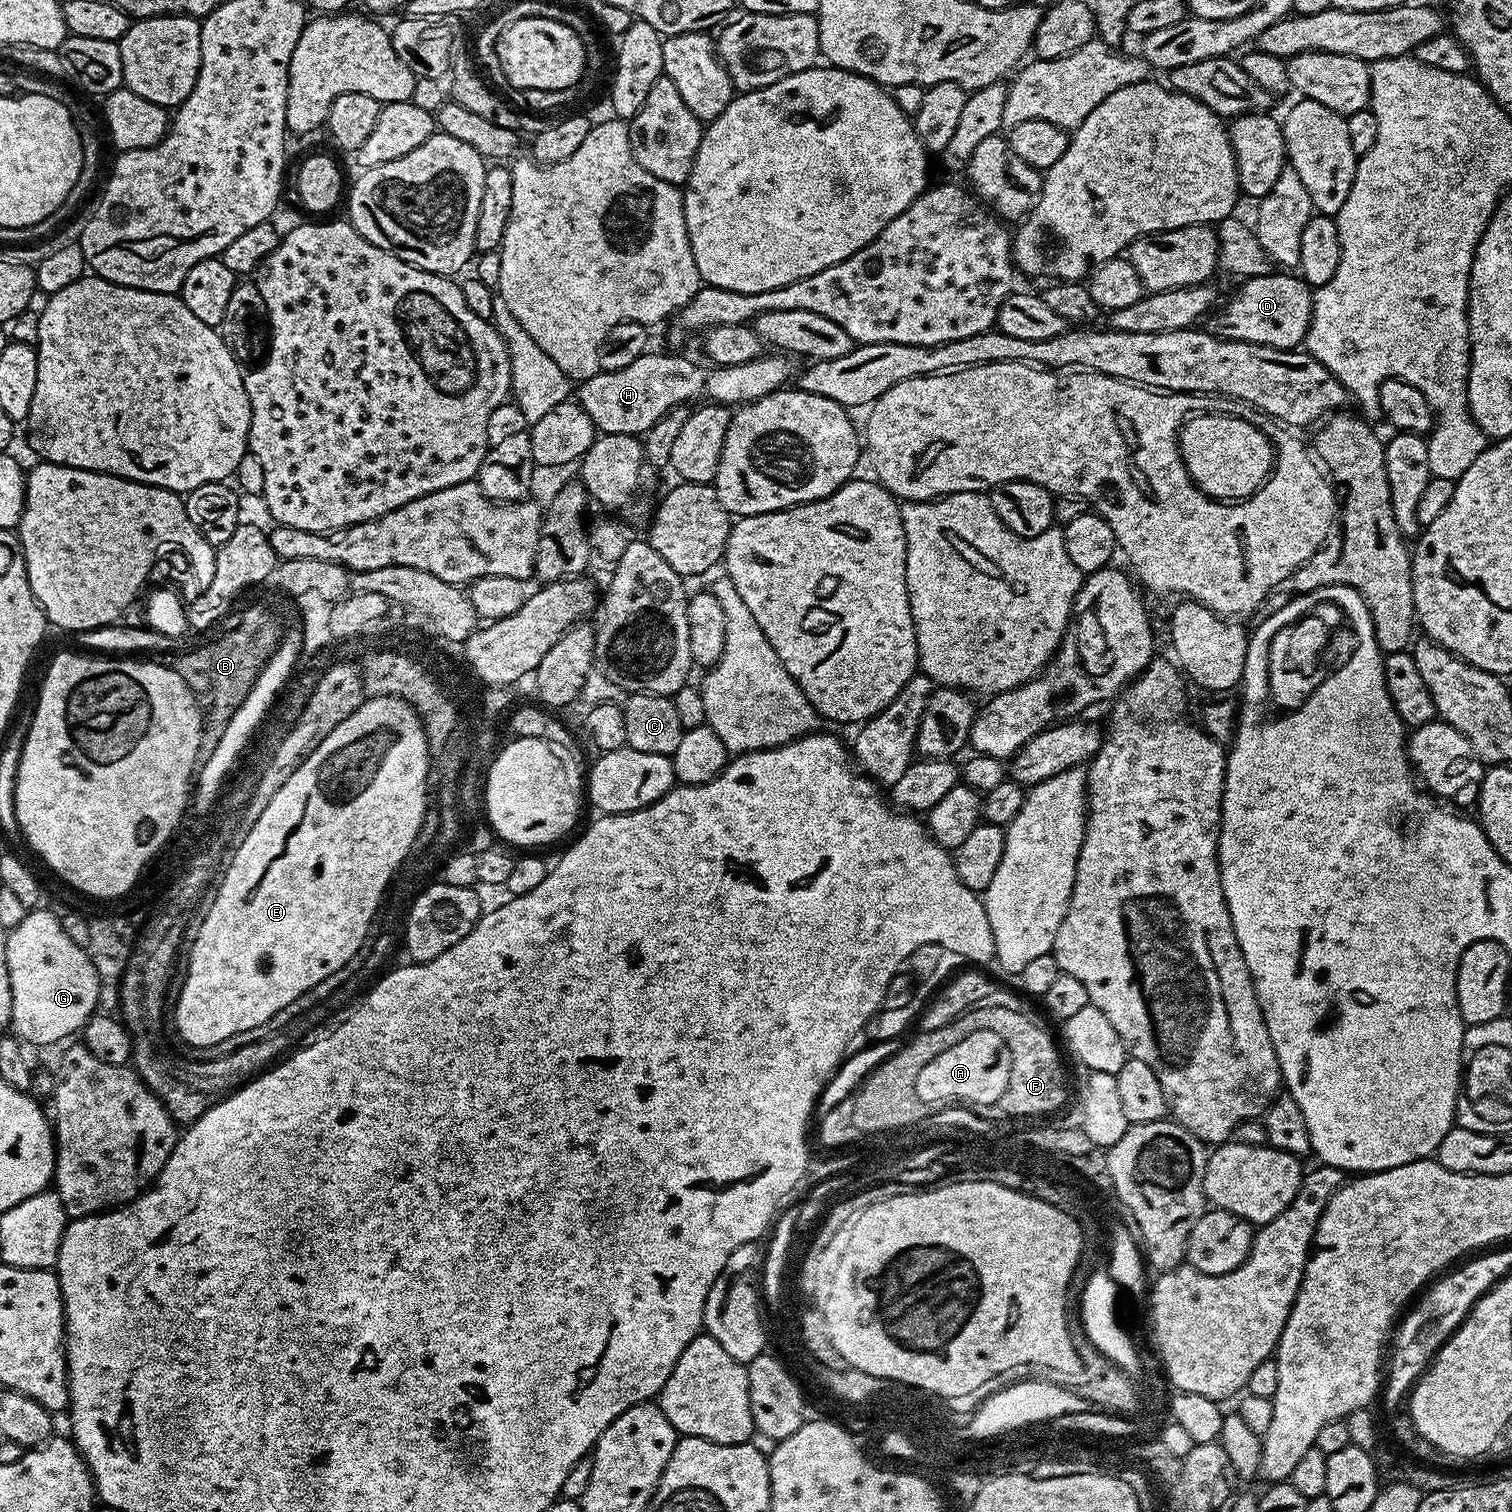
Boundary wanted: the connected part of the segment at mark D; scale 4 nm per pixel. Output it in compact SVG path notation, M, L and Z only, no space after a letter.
M1280 270L1271 276L1244 280L1241 285L1225 304L1223 301L1207 317L1207 331L1224 340L1250 342L1271 348L1299 349L1312 321L1313 289L1306 281L1299 275Z

